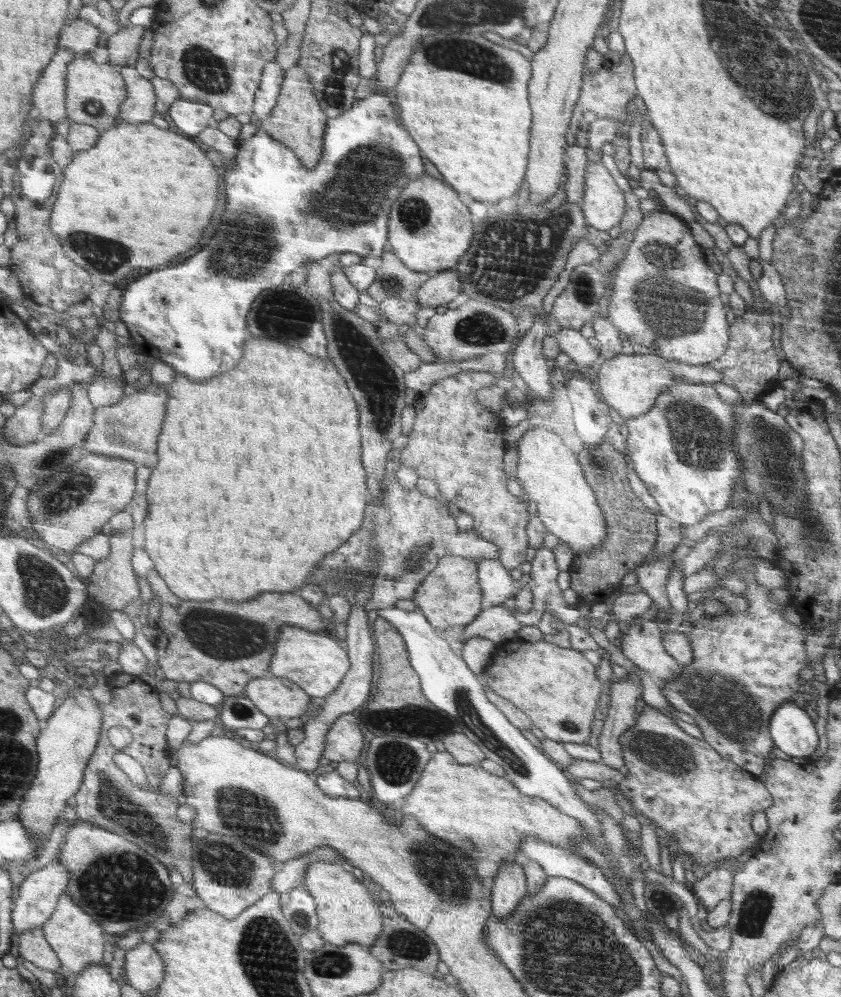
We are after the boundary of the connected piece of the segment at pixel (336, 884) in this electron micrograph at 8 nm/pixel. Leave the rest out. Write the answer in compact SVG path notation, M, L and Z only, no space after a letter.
M312 862L306 870L303 885L317 901L318 931L326 942L334 946L372 946L376 936L381 936L384 928L381 912L374 908L364 884L341 864Z

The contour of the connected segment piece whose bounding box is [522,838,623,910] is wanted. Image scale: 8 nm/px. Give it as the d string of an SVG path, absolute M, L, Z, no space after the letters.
M526 838L522 842L522 856L537 862L548 877L568 878L588 887L607 903L621 910L623 904L612 884L603 876L601 869L591 861L582 860L572 852L550 846L538 838Z

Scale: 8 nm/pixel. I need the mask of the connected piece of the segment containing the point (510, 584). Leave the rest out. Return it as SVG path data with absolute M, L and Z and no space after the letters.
M479 559L482 590L486 590L486 610L492 606L511 605L514 596L522 588L521 581L514 581L510 571L496 559Z

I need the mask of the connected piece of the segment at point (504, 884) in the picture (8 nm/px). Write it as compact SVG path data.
M506 861L506 866L502 866L501 872L490 885L494 887L494 916L498 920L505 919L527 894L523 861Z

